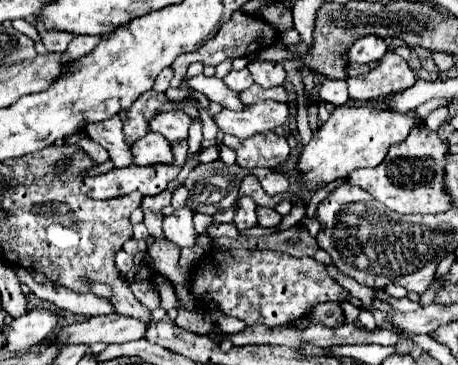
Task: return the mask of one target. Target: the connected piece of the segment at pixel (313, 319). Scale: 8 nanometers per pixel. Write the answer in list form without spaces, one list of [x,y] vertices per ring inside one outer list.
[[[334,302],[318,304],[306,312],[306,316],[290,322],[296,330],[306,330],[312,324],[324,324],[328,328],[340,328],[344,324],[344,315],[340,305]]]

